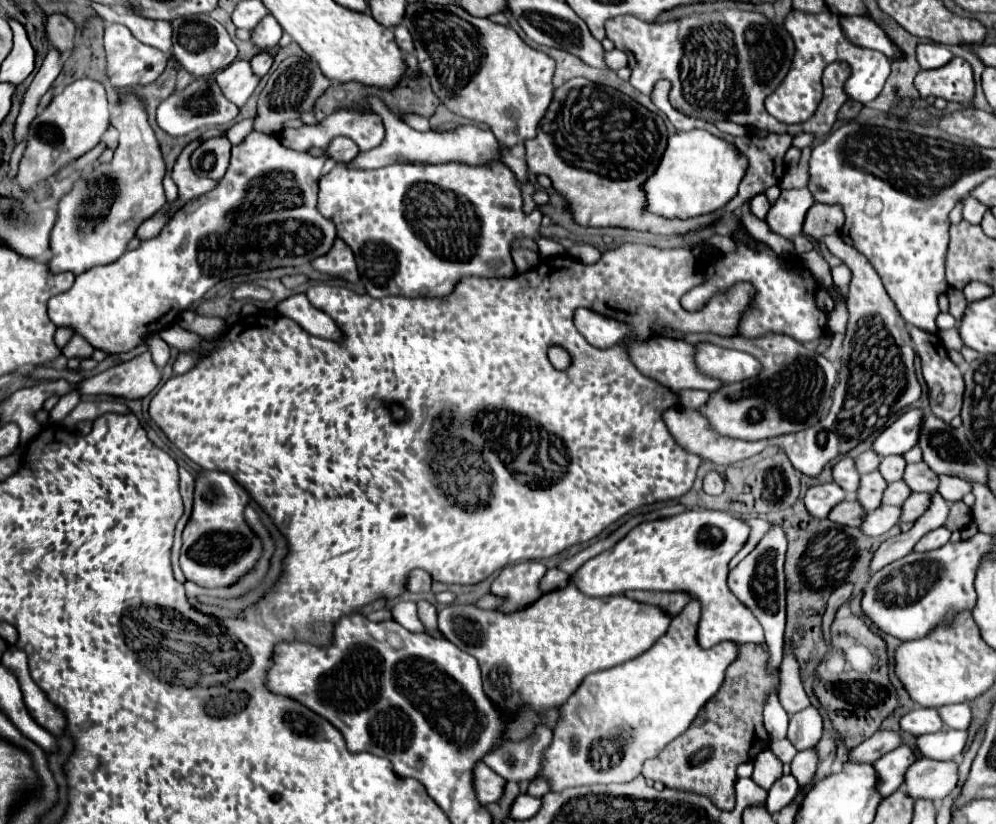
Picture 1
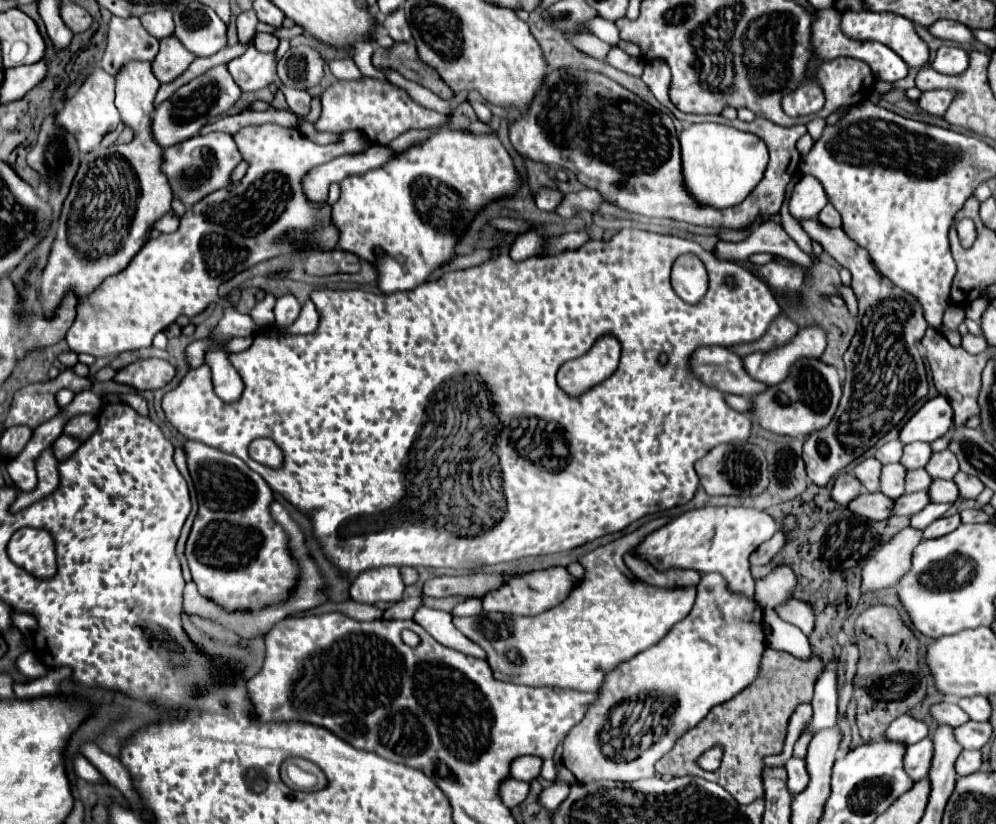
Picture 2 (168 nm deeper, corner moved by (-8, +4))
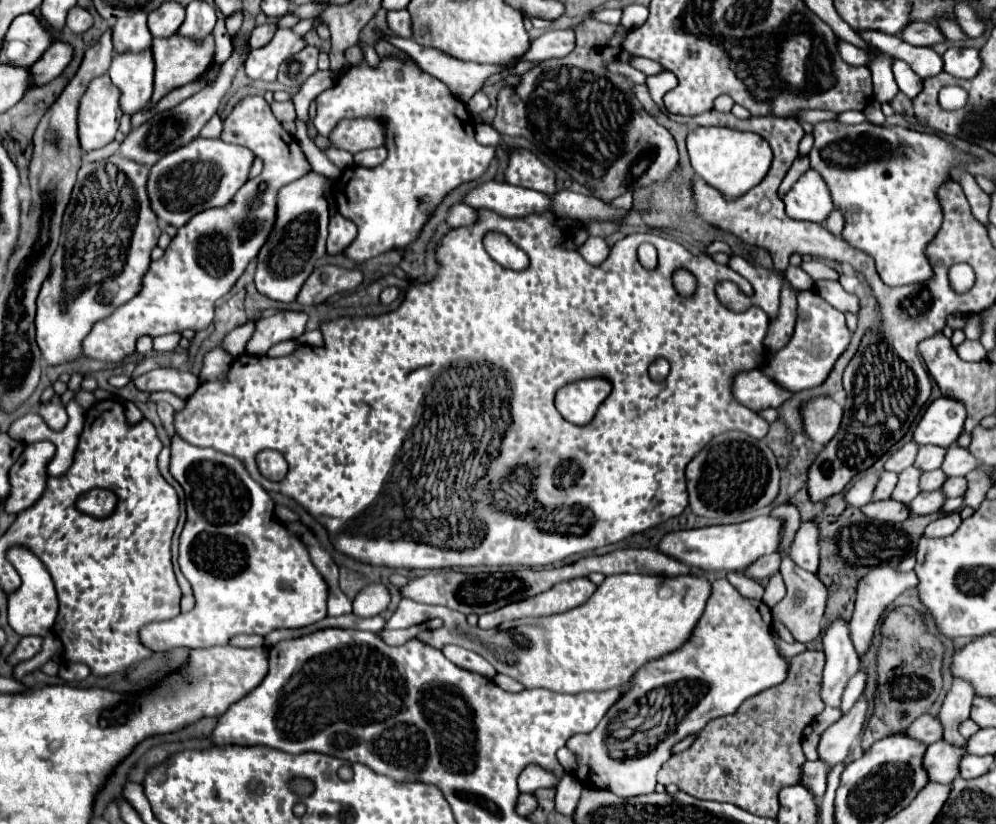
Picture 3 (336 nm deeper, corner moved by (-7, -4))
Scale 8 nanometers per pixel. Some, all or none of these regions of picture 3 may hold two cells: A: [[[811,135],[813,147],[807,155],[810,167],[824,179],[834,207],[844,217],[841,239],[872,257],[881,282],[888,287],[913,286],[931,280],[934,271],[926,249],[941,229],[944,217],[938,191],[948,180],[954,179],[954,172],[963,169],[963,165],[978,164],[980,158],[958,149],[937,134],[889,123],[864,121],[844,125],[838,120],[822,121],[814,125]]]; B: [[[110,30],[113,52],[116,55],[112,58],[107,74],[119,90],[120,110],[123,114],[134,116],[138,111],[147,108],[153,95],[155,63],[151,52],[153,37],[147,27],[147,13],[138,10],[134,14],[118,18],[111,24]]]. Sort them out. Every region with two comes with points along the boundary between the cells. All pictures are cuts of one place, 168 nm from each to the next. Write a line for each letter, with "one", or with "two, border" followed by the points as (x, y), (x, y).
A: one
B: two, border (150, 50), (121, 52), (116, 55)

